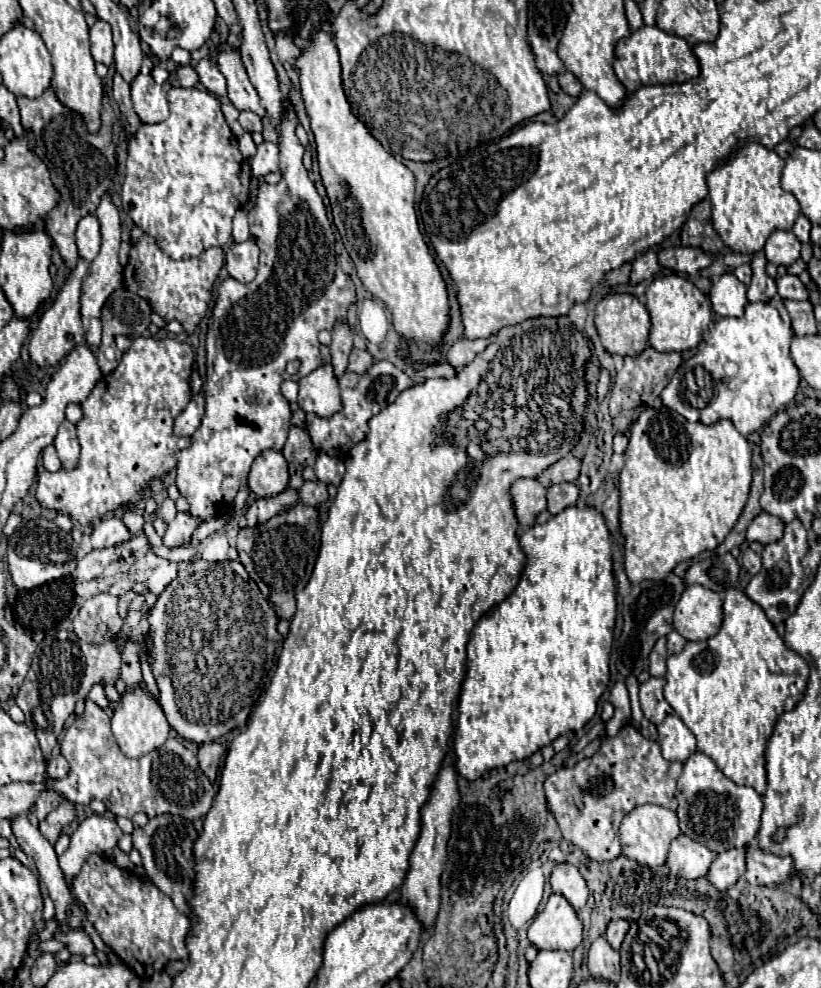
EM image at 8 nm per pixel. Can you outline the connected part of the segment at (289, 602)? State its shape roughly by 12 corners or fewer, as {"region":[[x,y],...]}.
{"region":[[298,502],[242,528],[240,562],[278,618],[296,612],[320,548]]}

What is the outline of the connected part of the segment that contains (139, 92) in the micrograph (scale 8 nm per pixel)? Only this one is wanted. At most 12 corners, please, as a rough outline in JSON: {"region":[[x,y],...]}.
{"region":[[148,74],[130,84],[142,122],[168,118],[168,98]]}

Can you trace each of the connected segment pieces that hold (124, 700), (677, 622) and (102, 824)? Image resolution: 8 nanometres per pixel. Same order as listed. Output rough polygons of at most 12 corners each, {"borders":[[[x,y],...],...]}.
{"borders":[[[124,692],[112,734],[128,758],[156,750],[170,726],[160,704]],[[686,586],[674,630],[708,640],[722,624],[722,596]],[[92,814],[60,856],[68,886],[86,858],[112,854],[122,830],[114,818]]]}

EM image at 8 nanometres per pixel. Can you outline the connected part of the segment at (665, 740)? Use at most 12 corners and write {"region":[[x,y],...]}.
{"region":[[676,714],[658,724],[666,760],[686,762],[694,734]]}

